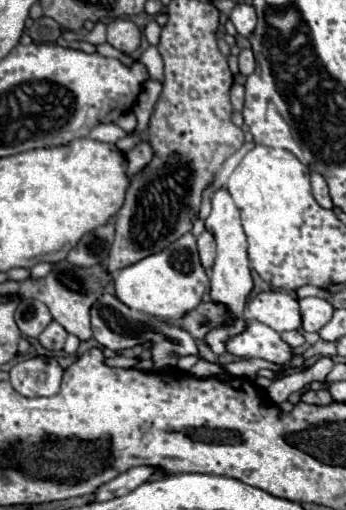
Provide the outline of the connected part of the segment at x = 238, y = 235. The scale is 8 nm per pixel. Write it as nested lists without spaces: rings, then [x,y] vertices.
[[[217,188],[213,192],[211,198],[211,214],[205,218],[205,228],[209,228],[209,232],[215,236],[217,242],[217,258],[213,264],[213,274],[211,274],[211,300],[213,302],[223,302],[233,318],[231,326],[219,326],[213,328],[207,336],[205,342],[209,344],[209,348],[215,354],[223,354],[225,352],[225,336],[233,336],[233,332],[241,332],[241,328],[245,328],[243,322],[243,308],[245,308],[245,300],[247,294],[253,290],[253,280],[251,280],[251,268],[249,268],[249,260],[247,260],[247,238],[239,220],[239,208],[235,206],[229,190]]]

